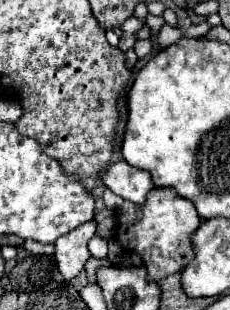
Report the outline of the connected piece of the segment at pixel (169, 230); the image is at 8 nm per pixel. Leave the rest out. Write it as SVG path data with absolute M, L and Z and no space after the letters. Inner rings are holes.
M152 189L144 205L136 205L124 201L124 205L116 211L116 239L124 249L134 249L142 255L144 265L148 269L148 277L154 281L162 281L164 277L184 269L188 261L194 257L192 249L192 233L200 227L202 217L196 213L192 201L184 197L176 197L174 189Z

